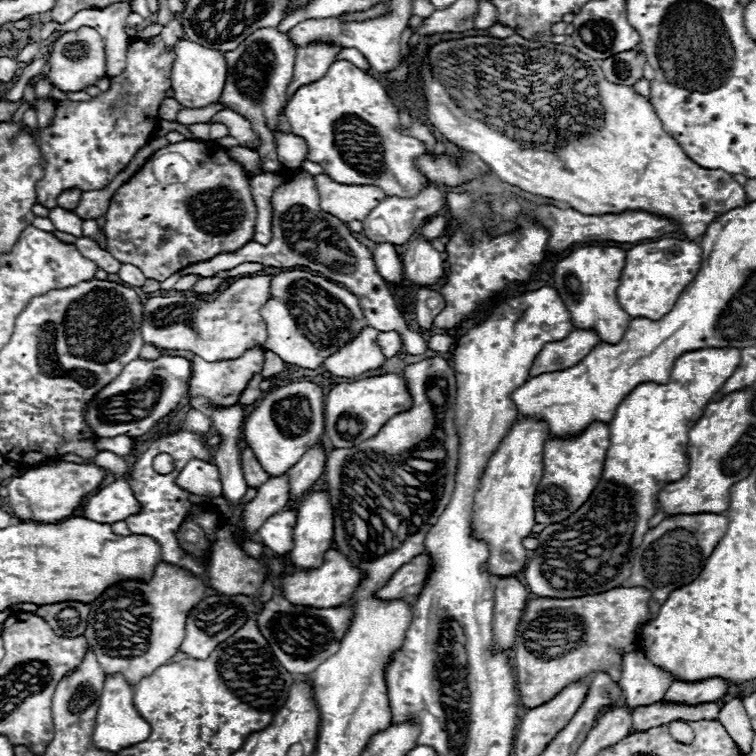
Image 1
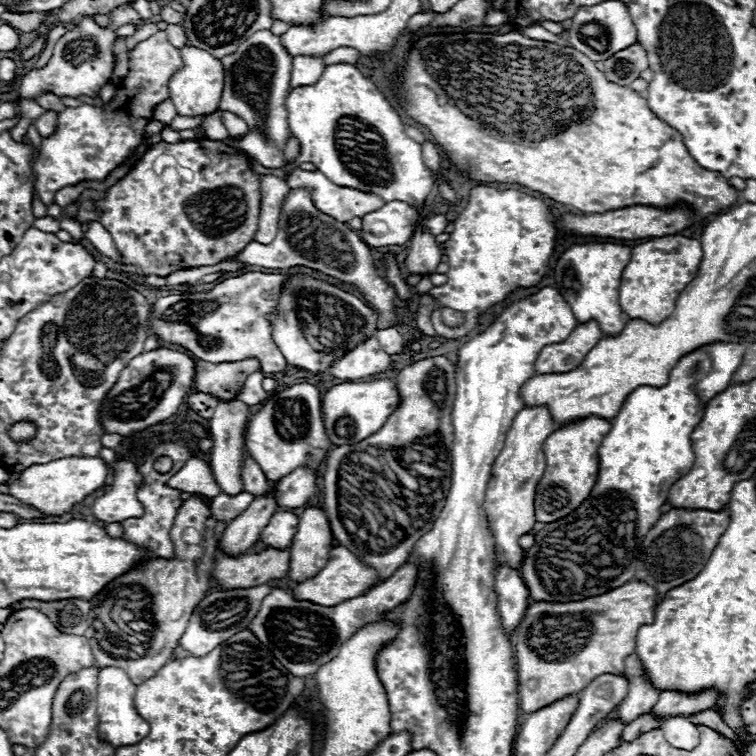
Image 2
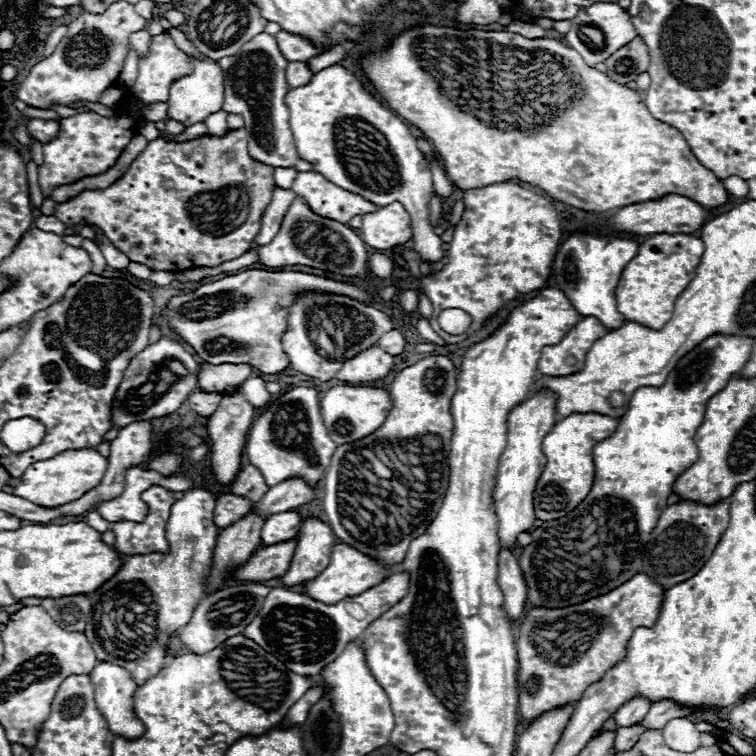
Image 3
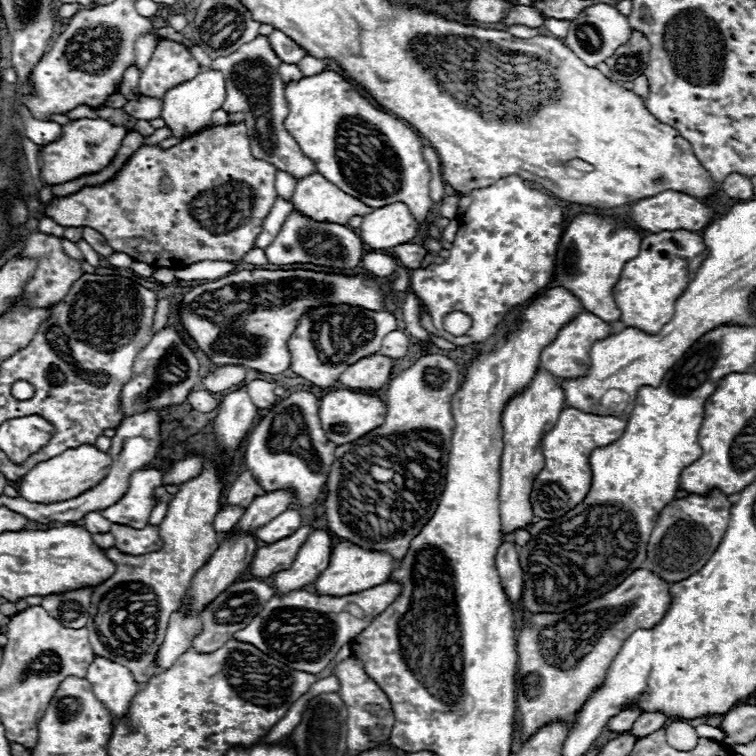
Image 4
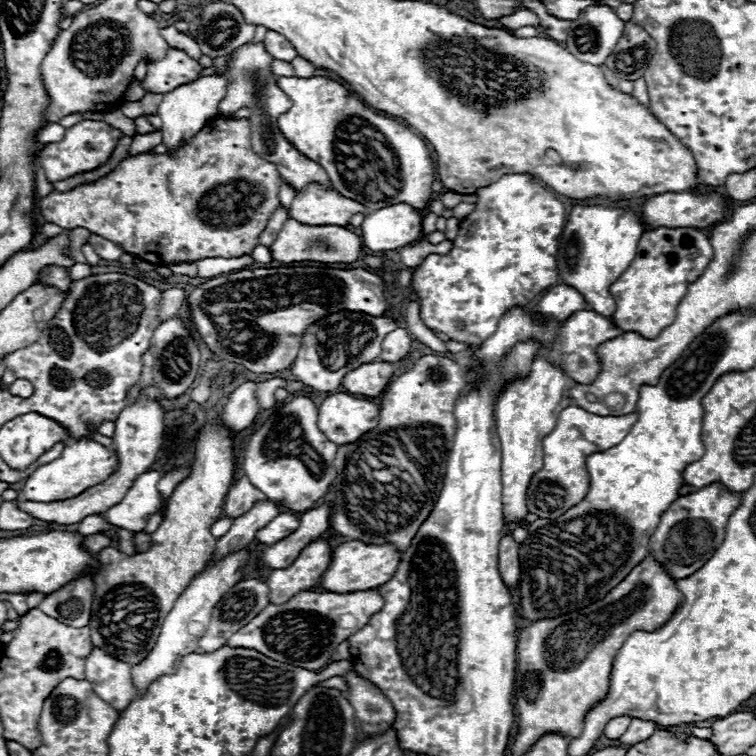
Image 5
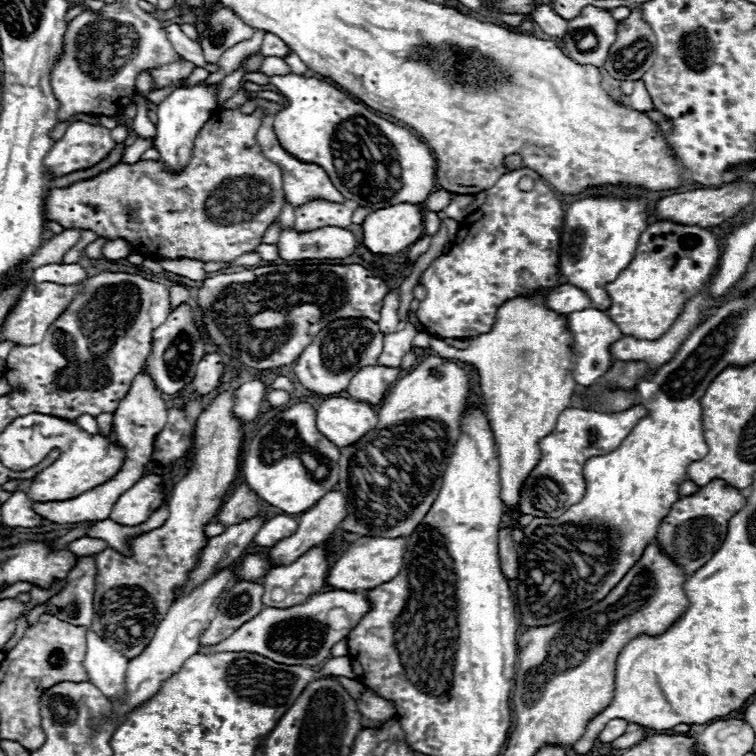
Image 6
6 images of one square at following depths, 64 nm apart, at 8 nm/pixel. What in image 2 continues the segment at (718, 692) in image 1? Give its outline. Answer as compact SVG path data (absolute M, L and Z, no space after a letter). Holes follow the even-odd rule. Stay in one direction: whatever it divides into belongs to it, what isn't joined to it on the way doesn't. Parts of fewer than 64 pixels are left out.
M714 690L702 692L698 696L678 694L678 692L662 692L658 702L652 706L652 714L656 718L674 718L674 716L694 716L708 708L712 708L718 700L718 694Z

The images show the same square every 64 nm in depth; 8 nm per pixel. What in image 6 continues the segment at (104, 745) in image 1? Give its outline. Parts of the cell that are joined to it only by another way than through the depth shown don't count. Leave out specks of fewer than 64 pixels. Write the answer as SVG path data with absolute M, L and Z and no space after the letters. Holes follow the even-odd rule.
M86 626L86 658L90 682L108 698L116 698L124 692L124 674L128 658L108 646L90 626Z

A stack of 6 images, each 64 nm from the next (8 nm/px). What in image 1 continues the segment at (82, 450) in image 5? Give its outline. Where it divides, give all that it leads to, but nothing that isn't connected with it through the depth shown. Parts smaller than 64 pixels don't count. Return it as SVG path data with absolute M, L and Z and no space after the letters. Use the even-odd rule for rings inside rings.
M58 460L48 466L28 468L22 476L12 478L8 482L8 508L20 520L36 520L44 524L58 524L60 520L68 518L82 502L86 494L96 490L102 480L106 478L104 468L94 462L64 462Z

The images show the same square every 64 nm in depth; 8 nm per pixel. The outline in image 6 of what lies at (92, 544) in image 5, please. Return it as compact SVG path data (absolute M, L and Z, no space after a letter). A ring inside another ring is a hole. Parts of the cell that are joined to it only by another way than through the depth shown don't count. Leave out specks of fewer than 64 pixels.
M80 538L80 540L74 540L68 548L72 554L80 556L80 554L98 554L98 552L106 550L108 544L98 538Z

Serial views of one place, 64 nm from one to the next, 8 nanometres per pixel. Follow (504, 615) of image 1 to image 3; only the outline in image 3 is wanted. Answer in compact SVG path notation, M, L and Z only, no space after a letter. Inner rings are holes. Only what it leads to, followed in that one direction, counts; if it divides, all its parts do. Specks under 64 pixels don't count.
M502 548L498 554L498 584L504 594L504 608L512 620L520 618L526 606L526 582L512 550Z

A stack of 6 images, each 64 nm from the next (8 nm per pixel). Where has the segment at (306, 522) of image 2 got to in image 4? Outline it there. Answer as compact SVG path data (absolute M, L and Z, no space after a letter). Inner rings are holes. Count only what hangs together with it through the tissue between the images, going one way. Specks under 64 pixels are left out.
M314 528L304 546L298 550L292 566L288 570L276 572L272 576L272 586L278 596L300 590L316 582L318 574L328 568L332 554L332 538L326 530Z

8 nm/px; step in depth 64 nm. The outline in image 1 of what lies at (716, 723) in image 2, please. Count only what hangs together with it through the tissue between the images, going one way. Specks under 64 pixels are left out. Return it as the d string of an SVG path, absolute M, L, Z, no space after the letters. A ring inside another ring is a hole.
M716 702L702 704L702 706L684 706L684 704L652 704L646 708L640 708L632 716L632 730L630 732L644 732L654 726L662 726L672 720L716 720L720 712L720 706Z

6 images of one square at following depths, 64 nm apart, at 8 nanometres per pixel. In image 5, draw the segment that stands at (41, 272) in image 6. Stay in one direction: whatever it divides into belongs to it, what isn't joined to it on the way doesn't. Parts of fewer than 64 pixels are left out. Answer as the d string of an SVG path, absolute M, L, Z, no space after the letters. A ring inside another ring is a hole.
M72 264L72 266L70 266L70 268L66 268L66 270L68 270L68 276L70 276L70 280L72 280L72 282L82 280L82 278L86 278L86 276L90 276L90 274L92 274L88 264Z

